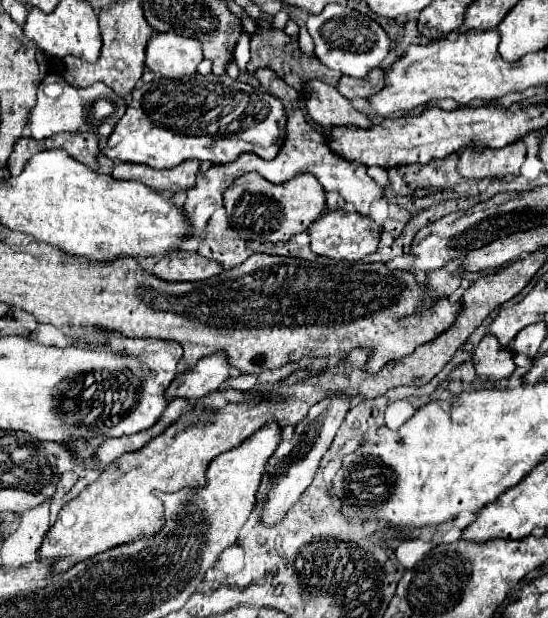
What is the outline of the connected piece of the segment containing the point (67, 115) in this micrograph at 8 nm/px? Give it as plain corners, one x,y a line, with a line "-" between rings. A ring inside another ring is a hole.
50,73
38,85
38,101
28,115
28,127
32,131
32,137
38,141
48,139
50,135
56,135
60,131
70,131
70,133
86,133
88,131
88,133
96,133
98,137
108,137
114,131
114,127
120,121
124,111
126,111
124,99
118,97
110,87
106,87
102,83
94,83
86,89
76,89
76,87
68,85
62,77
-
100,99
114,105
114,111
106,117
94,115
94,103

